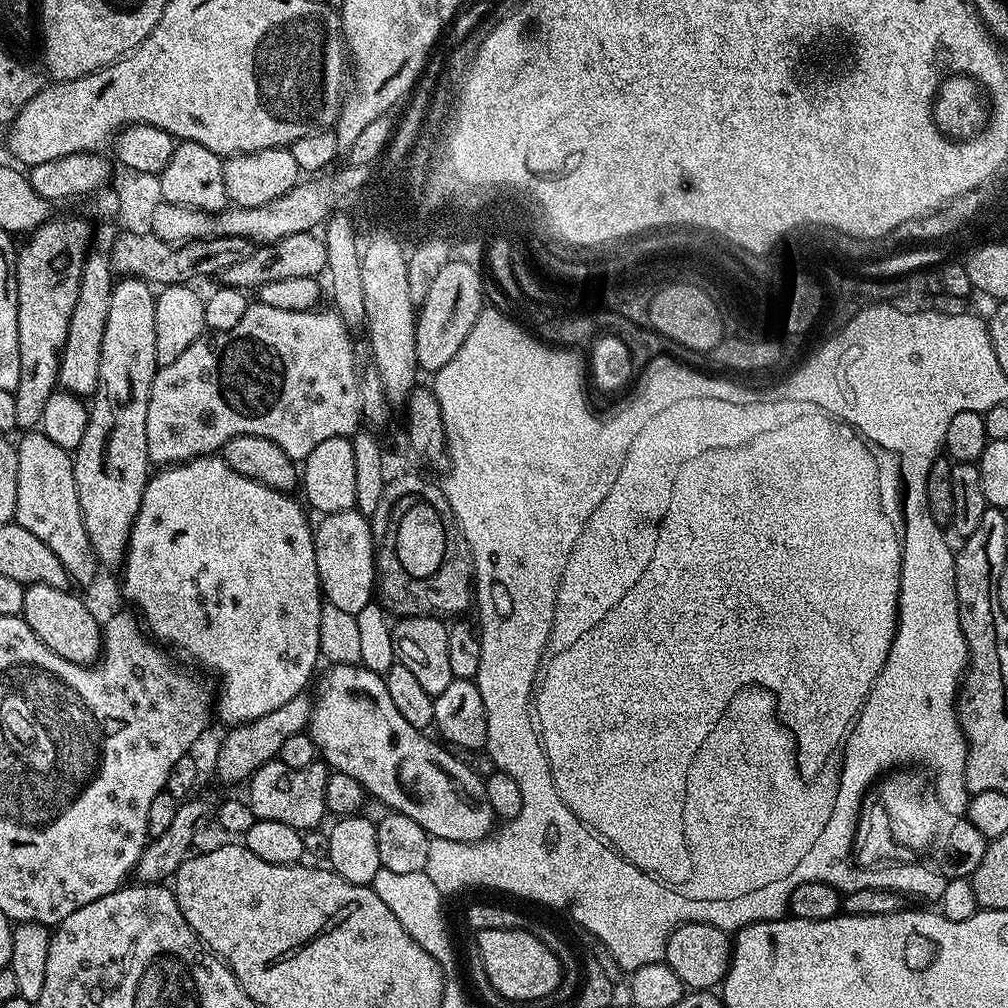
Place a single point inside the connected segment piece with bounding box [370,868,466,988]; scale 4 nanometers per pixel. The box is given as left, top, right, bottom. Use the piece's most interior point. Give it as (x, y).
(416, 901)

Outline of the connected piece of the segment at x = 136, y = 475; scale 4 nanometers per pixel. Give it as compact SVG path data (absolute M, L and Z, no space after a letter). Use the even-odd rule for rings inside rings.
M136 276L117 279L110 294L110 314L106 314L106 330L102 334L102 354L98 362L98 386L90 397L86 435L74 450L72 469L78 490L78 502L97 561L108 568L123 565L128 554L128 539L134 518L142 506L142 494L150 479L150 461L146 450L146 410L150 406L150 386L156 377L154 354L154 306L157 293L153 285Z

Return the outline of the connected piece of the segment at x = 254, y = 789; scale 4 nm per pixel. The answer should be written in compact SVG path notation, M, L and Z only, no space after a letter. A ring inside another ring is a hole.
M279 758L266 762L246 781L246 799L250 810L258 820L286 822L286 826L301 830L319 829L328 812L326 806L326 782L330 775L327 764L317 762L305 768L286 766Z

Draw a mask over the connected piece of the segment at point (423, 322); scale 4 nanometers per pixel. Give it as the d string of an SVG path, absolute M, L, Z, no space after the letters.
M449 260L446 266L442 266L438 278L430 285L430 291L426 298L418 306L416 313L416 362L421 369L428 374L434 374L458 354L462 342L466 342L466 334L474 330L474 322L478 322L478 314L486 307L484 300L484 284L480 281L480 272L475 268L475 263L465 260Z

